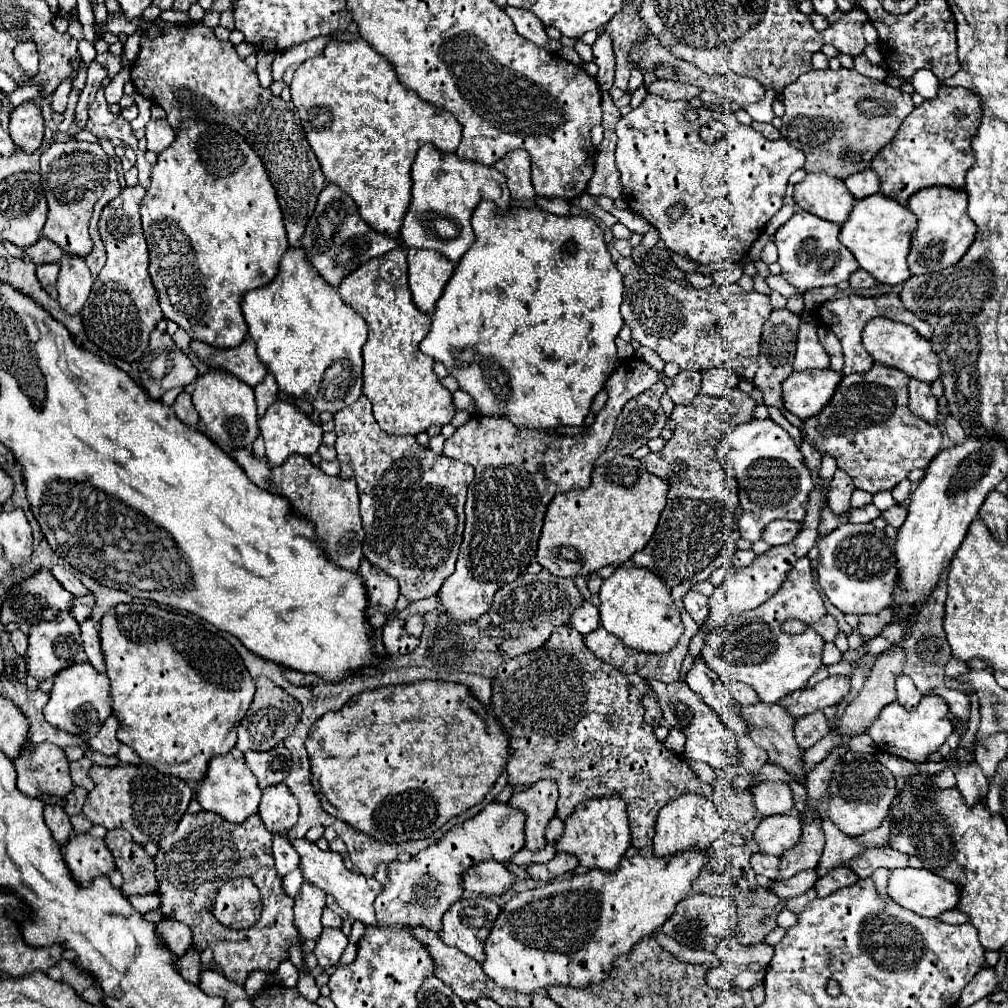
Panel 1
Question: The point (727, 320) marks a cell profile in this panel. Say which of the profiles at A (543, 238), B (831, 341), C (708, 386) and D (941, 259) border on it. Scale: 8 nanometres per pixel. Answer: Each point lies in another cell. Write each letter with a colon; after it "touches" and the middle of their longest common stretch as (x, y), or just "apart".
A: touches (622, 293)
B: apart
C: touches (724, 368)
D: apart

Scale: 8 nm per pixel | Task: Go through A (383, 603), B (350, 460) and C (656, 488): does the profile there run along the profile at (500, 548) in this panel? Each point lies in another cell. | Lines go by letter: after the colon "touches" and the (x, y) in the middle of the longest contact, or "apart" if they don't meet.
A: apart
B: touches (463, 511)
C: touches (551, 500)

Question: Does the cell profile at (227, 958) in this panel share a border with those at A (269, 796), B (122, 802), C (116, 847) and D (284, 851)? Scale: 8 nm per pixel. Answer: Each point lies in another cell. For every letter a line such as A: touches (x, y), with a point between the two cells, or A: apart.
A: touches (264, 824)
B: touches (174, 829)
C: touches (155, 874)
D: touches (273, 858)

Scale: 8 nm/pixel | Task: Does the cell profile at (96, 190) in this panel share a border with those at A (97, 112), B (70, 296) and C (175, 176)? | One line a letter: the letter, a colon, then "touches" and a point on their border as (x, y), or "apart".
A: apart
B: touches (71, 254)
C: apart

